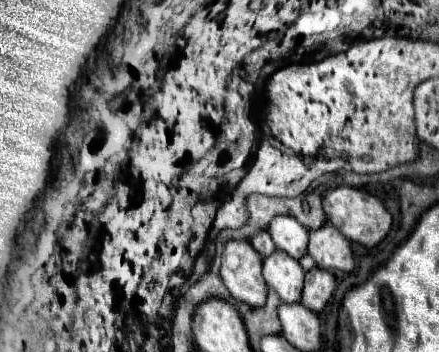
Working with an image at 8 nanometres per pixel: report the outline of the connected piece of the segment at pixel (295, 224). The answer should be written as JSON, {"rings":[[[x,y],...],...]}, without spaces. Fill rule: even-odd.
{"rings":[[[286,214],[274,216],[266,230],[268,230],[268,234],[272,234],[276,248],[284,250],[292,258],[300,260],[306,254],[308,230],[296,218],[286,216]]]}

